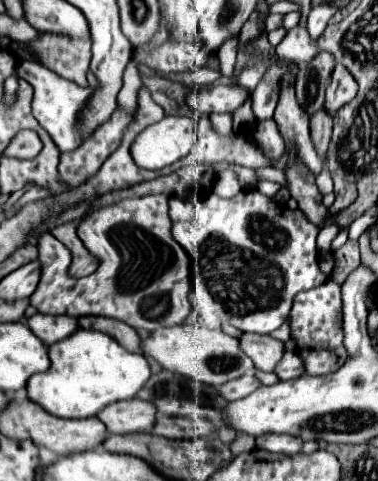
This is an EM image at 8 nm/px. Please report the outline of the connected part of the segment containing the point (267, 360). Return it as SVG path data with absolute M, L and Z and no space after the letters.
M242 333L238 341L240 349L254 361L254 367L260 371L274 371L276 363L284 355L284 345L270 335Z

